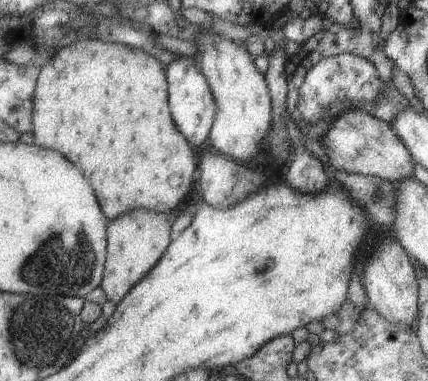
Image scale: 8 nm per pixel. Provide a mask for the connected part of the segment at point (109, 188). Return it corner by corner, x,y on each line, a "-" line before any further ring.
86,38
79,40
66,47
62,47
52,56
52,60
45,63
40,70
37,84
34,92
34,114
33,114
34,143
40,148
56,148
60,150
70,162
74,162
82,174
88,178
88,182
94,186
94,192
98,196
100,208
108,218
107,226
107,256
105,261
105,270
101,283
102,290
106,294
108,301
116,305
126,296
128,292
136,285
148,272
162,259
168,246
171,244
170,234
172,234
170,222
171,212
177,212
183,207
183,203
188,199
197,184
197,160
196,148
192,147
188,140
178,130
169,106
168,82
166,69
154,56
148,52
142,52
138,48
128,48
124,44
112,44
98,40
98,38

